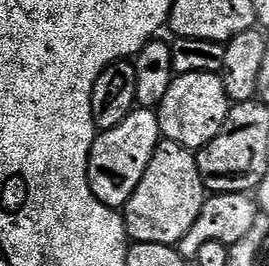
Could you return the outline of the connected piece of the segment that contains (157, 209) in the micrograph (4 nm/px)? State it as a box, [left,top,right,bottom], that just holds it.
[126,141,208,246]

